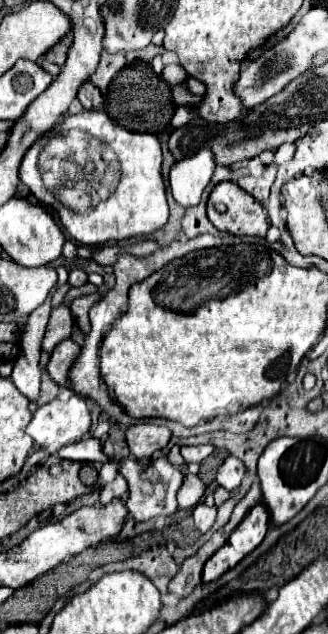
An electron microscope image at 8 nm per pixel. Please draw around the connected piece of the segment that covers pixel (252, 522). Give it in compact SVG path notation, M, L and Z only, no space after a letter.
M258 502L238 524L238 528L230 534L228 542L206 562L204 566L204 582L212 582L230 570L240 558L252 552L268 532L268 510L262 502Z

